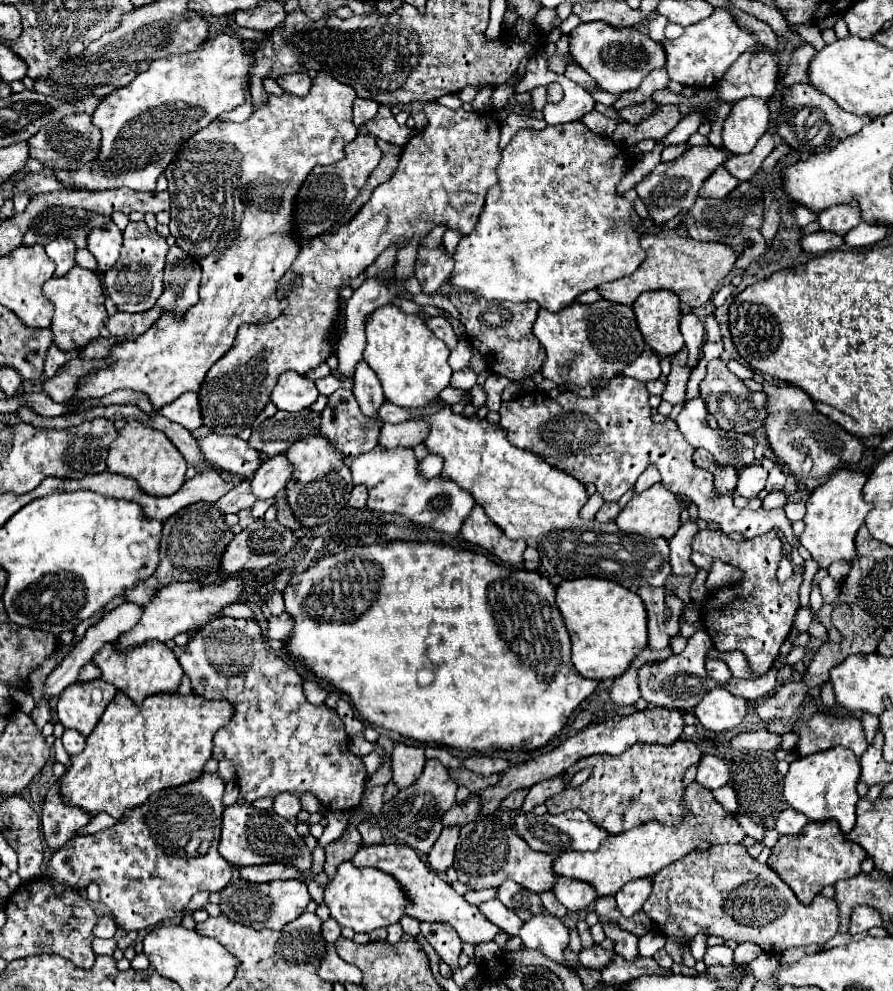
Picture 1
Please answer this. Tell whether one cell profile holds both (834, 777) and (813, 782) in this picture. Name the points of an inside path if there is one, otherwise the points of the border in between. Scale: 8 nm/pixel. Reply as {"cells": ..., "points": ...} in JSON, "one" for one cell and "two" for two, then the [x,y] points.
{"cells":"one","points":[[823,779]]}

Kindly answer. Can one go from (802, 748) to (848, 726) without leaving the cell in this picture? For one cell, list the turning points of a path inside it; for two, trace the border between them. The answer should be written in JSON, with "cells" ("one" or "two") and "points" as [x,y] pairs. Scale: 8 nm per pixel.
{"cells":"one","points":[[826,741]]}

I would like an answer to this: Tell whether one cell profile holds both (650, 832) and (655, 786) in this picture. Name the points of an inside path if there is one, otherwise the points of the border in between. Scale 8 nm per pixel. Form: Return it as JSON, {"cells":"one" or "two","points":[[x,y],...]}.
{"cells":"two","points":[[623,833],[652,820],[657,820],[660,824],[667,824],[668,826],[679,825]]}

